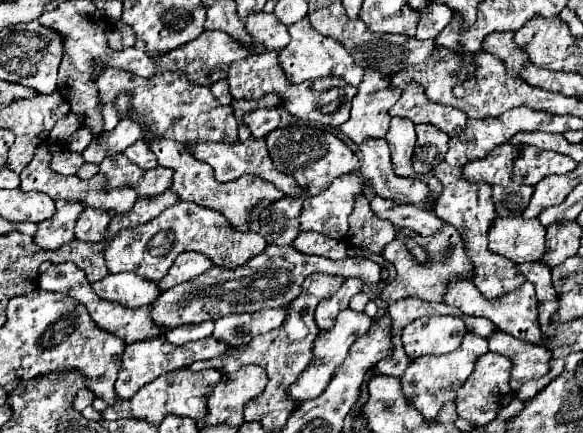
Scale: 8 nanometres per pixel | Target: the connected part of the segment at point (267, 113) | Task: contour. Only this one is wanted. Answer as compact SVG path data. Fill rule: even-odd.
M263 107L257 111L249 111L249 115L243 117L243 125L251 131L251 137L267 137L273 129L279 127L281 115L277 107Z

